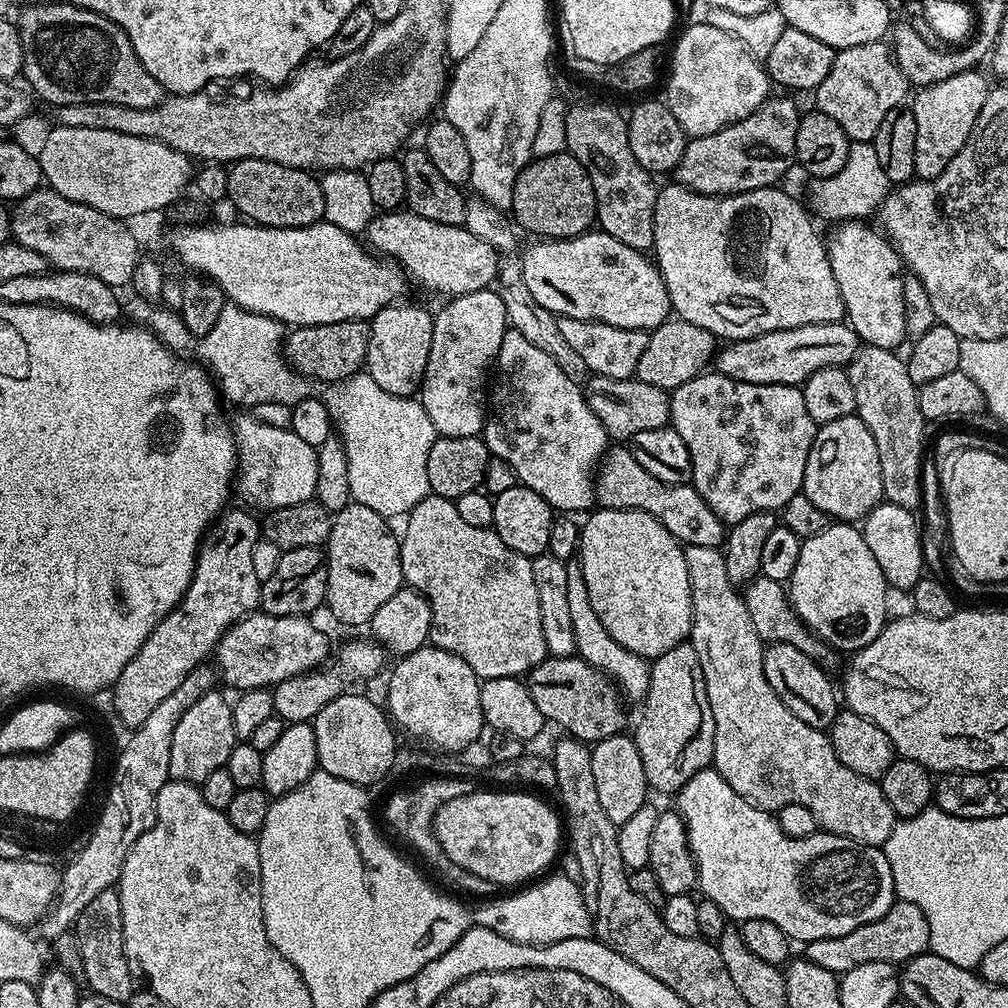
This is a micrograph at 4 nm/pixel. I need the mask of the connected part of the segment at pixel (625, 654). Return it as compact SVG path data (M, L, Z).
M576 558L566 563L566 602L570 610L570 630L574 630L575 655L603 672L616 685L625 701L643 701L652 677L649 661L643 656L626 650L626 646L614 642L614 638L610 638L606 626L602 626L602 622L598 622L598 614L594 614L594 606L590 606L590 594L586 590L582 566L579 559Z

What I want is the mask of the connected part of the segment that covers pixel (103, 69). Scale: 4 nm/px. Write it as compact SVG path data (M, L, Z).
M64 2L64 4L32 4L21 14L20 20L18 19L18 31L20 33L22 54L24 55L23 79L28 79L29 85L27 84L27 87L33 93L36 91L46 103L52 104L51 106L85 104L86 102L114 102L115 104L125 104L126 106L134 106L135 108L153 108L161 104L166 98L164 87L154 78L150 78L146 66L142 66L142 62L138 62L138 56L134 54L134 48L130 46L130 40L126 38L124 31L114 22L110 22L110 18L106 18L94 10L75 8L70 2Z

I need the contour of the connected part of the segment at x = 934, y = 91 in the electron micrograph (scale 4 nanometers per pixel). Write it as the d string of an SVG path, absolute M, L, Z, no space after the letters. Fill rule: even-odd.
M976 70L963 72L954 74L954 78L942 78L942 82L925 84L917 91L920 92L917 96L915 93L911 97L910 107L914 114L914 122L918 122L918 134L914 138L914 170L919 179L932 180L938 174L942 174L950 158L954 158L954 154L958 154L958 150L966 146L966 138L970 138L970 130L974 130L978 114L982 114L982 106L986 103L990 87L989 81L984 81L978 73Z

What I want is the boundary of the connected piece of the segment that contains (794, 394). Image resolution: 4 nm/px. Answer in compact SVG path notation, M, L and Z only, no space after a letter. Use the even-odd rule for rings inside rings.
M725 376L724 408L716 408L716 428L679 428L676 433L682 437L682 442L686 442L686 450L690 450L692 487L698 490L698 494L702 494L702 498L706 498L706 506L710 506L710 510L714 510L714 514L718 514L718 518L723 520L725 525L731 526L742 522L742 518L750 518L750 514L783 510L786 502L790 502L794 494L801 492L806 474L806 458L810 458L810 446L816 437L817 427L810 418L810 414L807 413L803 391L797 385L742 383Z

